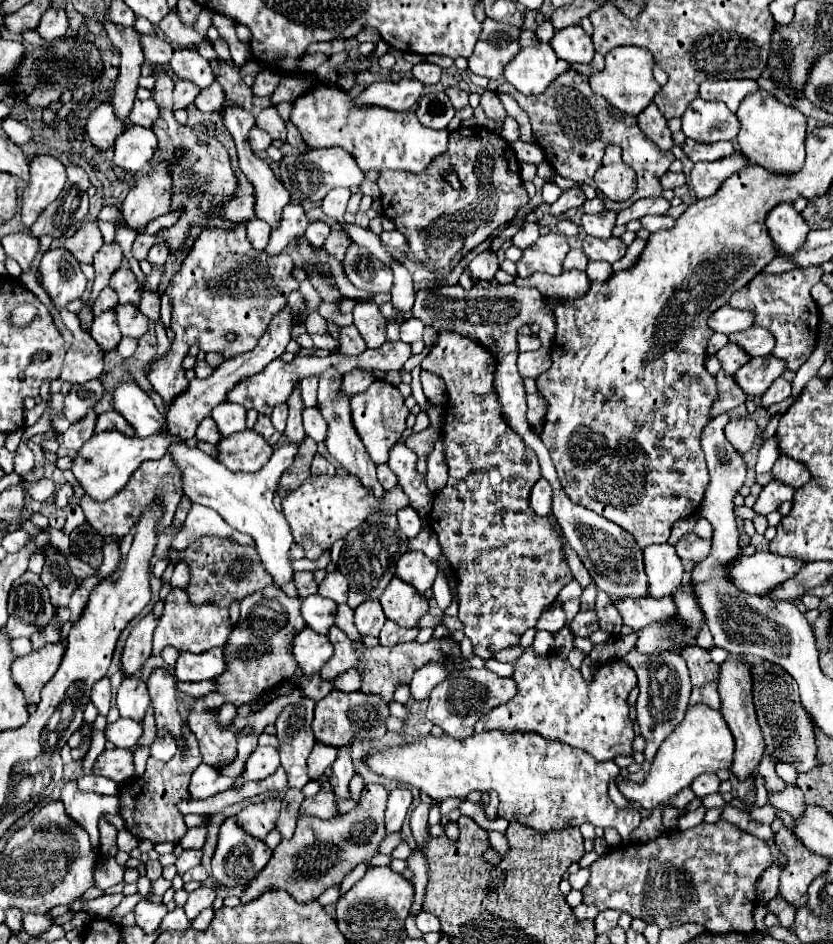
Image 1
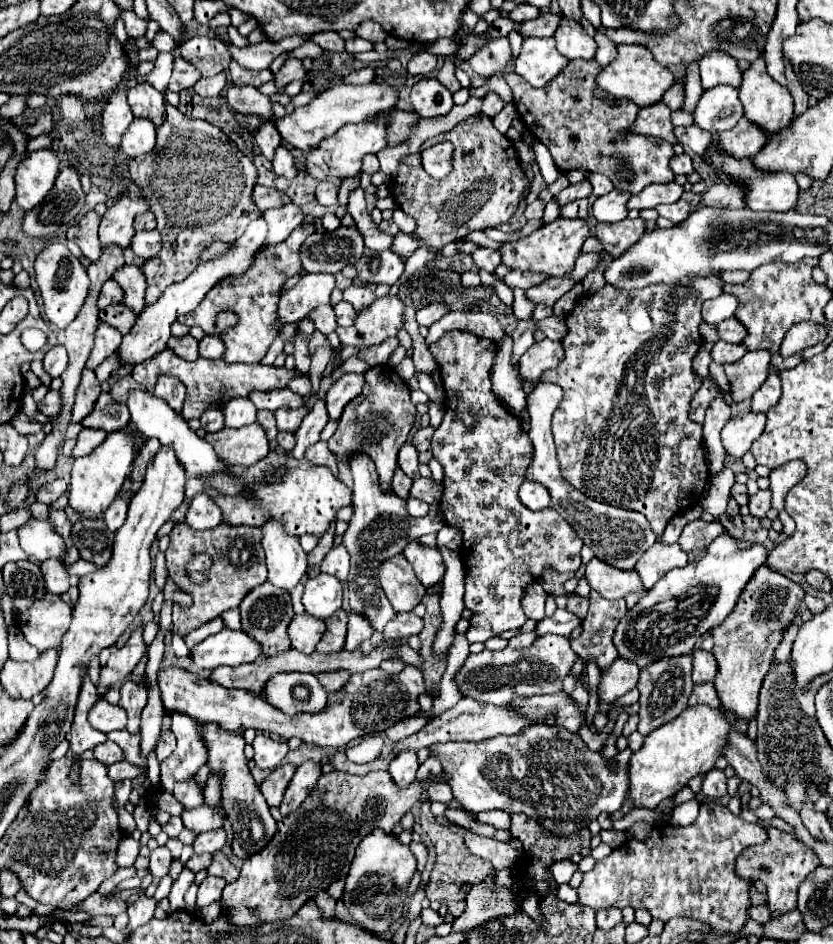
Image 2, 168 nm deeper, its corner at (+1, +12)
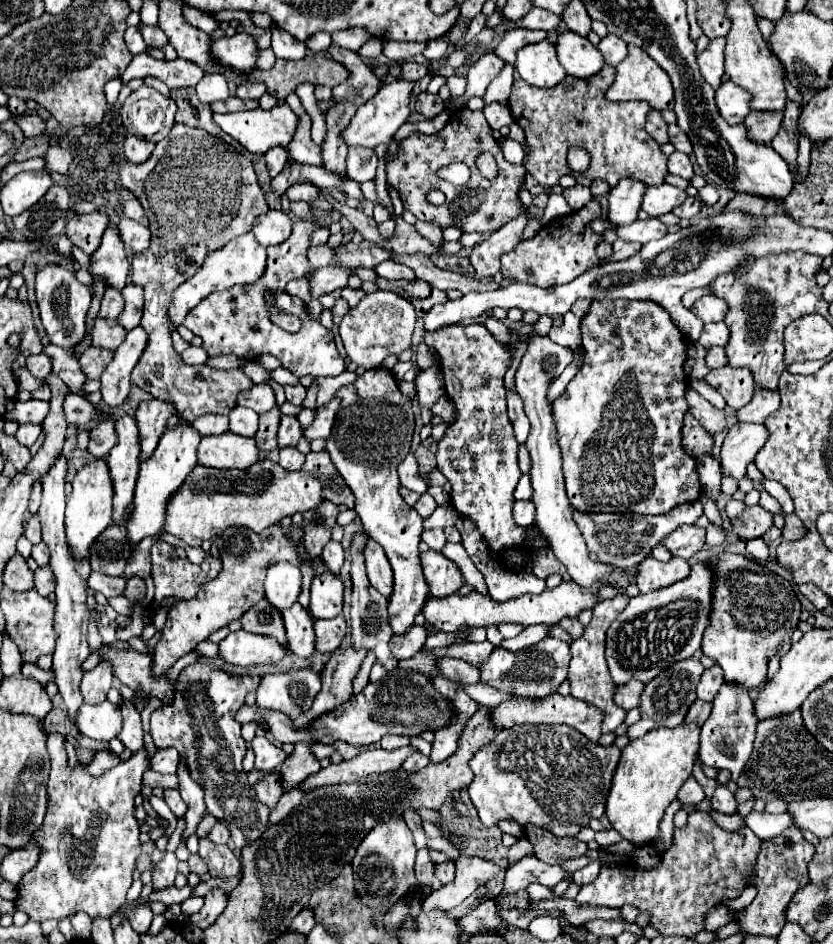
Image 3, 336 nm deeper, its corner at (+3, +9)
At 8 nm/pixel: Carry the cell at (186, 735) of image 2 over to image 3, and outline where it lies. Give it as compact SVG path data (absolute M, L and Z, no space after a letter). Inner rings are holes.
M180 759L178 763L178 769L176 769L176 777L178 777L178 789L180 789L180 795L182 799L188 803L188 811L184 815L188 827L184 831L184 837L190 837L198 825L198 821L202 819L204 811L206 811L206 805L204 805L204 791L202 787L190 777L190 771L188 771L188 765L184 759Z

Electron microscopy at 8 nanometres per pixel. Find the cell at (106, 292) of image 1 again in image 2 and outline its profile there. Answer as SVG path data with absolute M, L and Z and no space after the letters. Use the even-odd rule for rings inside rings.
M108 280L108 282L102 286L100 298L98 298L98 308L106 308L106 306L110 306L110 304L120 304L122 298L124 298L122 288L120 288L114 280Z

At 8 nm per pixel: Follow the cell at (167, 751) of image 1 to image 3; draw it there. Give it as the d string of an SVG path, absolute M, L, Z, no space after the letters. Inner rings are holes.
M168 747L164 751L156 751L156 755L152 757L152 763L150 763L150 769L158 771L158 773L174 773L178 759L180 759L180 753L172 747Z

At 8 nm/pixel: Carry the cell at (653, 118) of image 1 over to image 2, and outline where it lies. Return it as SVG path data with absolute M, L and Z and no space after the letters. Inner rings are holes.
M664 102L642 108L638 114L638 120L628 129L628 133L658 137L670 144L678 142L674 140L674 132L672 132L670 108Z

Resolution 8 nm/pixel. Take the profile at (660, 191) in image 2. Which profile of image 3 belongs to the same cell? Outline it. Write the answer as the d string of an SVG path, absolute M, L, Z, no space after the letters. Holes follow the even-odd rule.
M668 183L660 185L660 187L648 187L642 199L642 209L650 215L650 217L658 217L664 213L670 213L674 207L682 205L686 199L686 191L676 189Z

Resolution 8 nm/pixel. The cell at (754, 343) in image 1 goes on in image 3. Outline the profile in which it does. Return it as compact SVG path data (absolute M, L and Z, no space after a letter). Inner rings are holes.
M720 321L720 323L708 323L708 325L704 325L698 343L700 343L702 347L710 349L710 347L714 347L714 345L722 345L722 347L724 347L724 345L728 343L728 339L730 339L730 331L728 331L726 323Z

